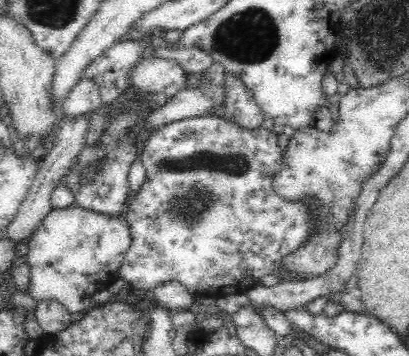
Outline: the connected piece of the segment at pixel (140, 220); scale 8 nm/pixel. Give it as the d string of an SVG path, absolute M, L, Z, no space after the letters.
M206 114L194 118L174 121L160 129L152 131L140 154L140 159L146 168L146 182L141 186L138 192L132 193L130 205L125 215L125 222L128 224L131 235L131 247L121 261L119 277L124 279L127 287L136 290L153 291L168 281L179 281L188 295L219 298L228 293L244 293L258 283L261 283L264 275L279 275L279 281L288 283L288 281L300 280L300 276L294 276L292 272L284 270L284 259L298 252L306 243L310 241L312 235L318 233L318 218L314 216L314 204L306 202L296 202L296 200L286 200L280 198L272 186L274 177L282 171L282 153L283 150L278 146L278 136L272 130L264 128L240 128L236 124Z

